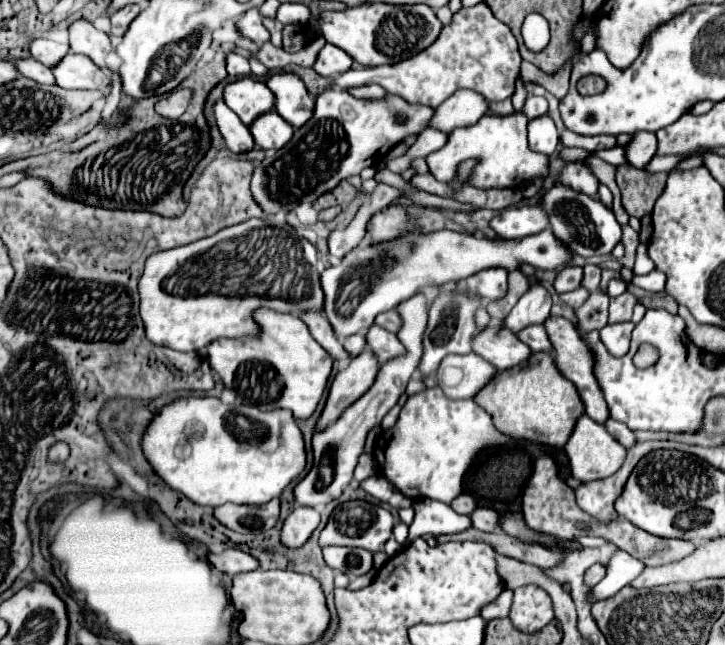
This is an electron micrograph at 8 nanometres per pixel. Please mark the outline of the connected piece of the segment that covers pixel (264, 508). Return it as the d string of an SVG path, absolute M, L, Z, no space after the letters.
M273 498L261 506L223 504L213 510L213 516L229 530L235 530L241 534L247 534L247 532L259 534L275 526L279 516L279 500Z

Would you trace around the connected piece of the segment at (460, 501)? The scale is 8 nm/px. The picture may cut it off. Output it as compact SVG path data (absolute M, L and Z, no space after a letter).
M461 494L461 496L457 496L457 498L451 502L451 508L453 508L455 512L459 512L459 514L469 514L469 512L473 512L475 506L477 506L477 504L475 504L475 498L469 496L469 494Z

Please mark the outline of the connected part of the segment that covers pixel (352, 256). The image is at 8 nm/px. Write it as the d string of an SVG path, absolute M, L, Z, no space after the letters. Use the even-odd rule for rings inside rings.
M441 230L433 234L409 234L399 240L383 242L377 246L367 244L363 248L355 248L337 266L327 268L321 274L321 288L325 294L323 312L329 318L337 338L347 338L351 334L367 332L377 314L397 308L397 304L401 304L403 300L411 298L413 294L425 288L439 288L445 282L469 278L475 272L489 266L503 266L507 270L517 270L521 262L527 262L531 266L545 268L545 270L561 268L569 264L571 256L573 254L567 250L567 246L561 244L551 230L543 230L523 240L489 240L489 238L467 236L449 230ZM381 262L387 262L387 270L381 276L373 276L369 280L367 292L361 292L361 296L351 298L349 292L341 290L343 286L341 280L349 276L355 268L379 266Z

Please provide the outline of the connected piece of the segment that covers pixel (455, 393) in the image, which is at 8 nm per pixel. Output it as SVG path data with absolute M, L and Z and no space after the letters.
M451 354L437 368L437 384L449 398L473 398L497 374L497 368L481 356Z

